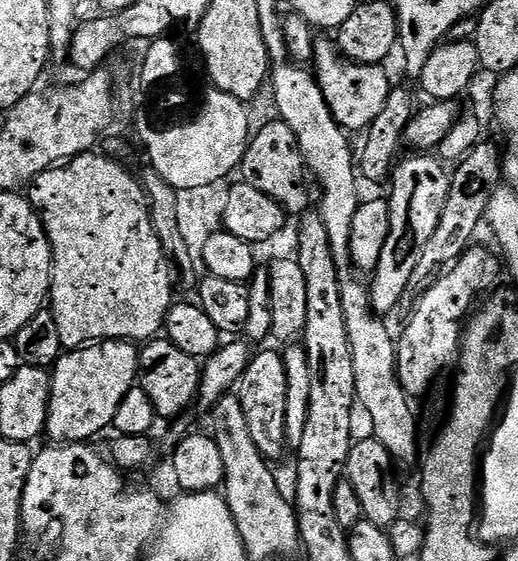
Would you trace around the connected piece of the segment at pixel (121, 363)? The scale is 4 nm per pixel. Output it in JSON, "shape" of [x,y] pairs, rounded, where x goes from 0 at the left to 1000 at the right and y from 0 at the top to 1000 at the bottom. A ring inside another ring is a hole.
{"shape":[[[203,606],[187,610],[183,613],[172,613],[153,620],[133,622],[129,627],[118,631],[114,645],[104,654],[104,665],[100,667],[100,704],[93,715],[93,756],[89,761],[91,779],[100,779],[98,786],[108,791],[162,791],[183,774],[193,774],[201,765],[214,761],[222,749],[222,736],[228,734],[230,722],[236,720],[237,709],[266,681],[266,661],[270,658],[270,635],[264,619],[253,610],[241,610],[237,606]]]}

